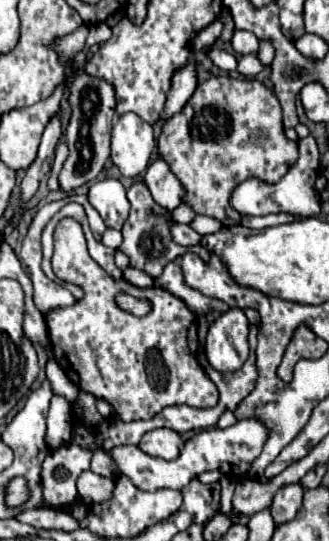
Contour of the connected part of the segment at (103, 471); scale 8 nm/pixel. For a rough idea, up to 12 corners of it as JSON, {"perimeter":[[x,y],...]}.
{"perimeter":[[102,448],[92,458],[92,472],[116,478],[116,464]]}

